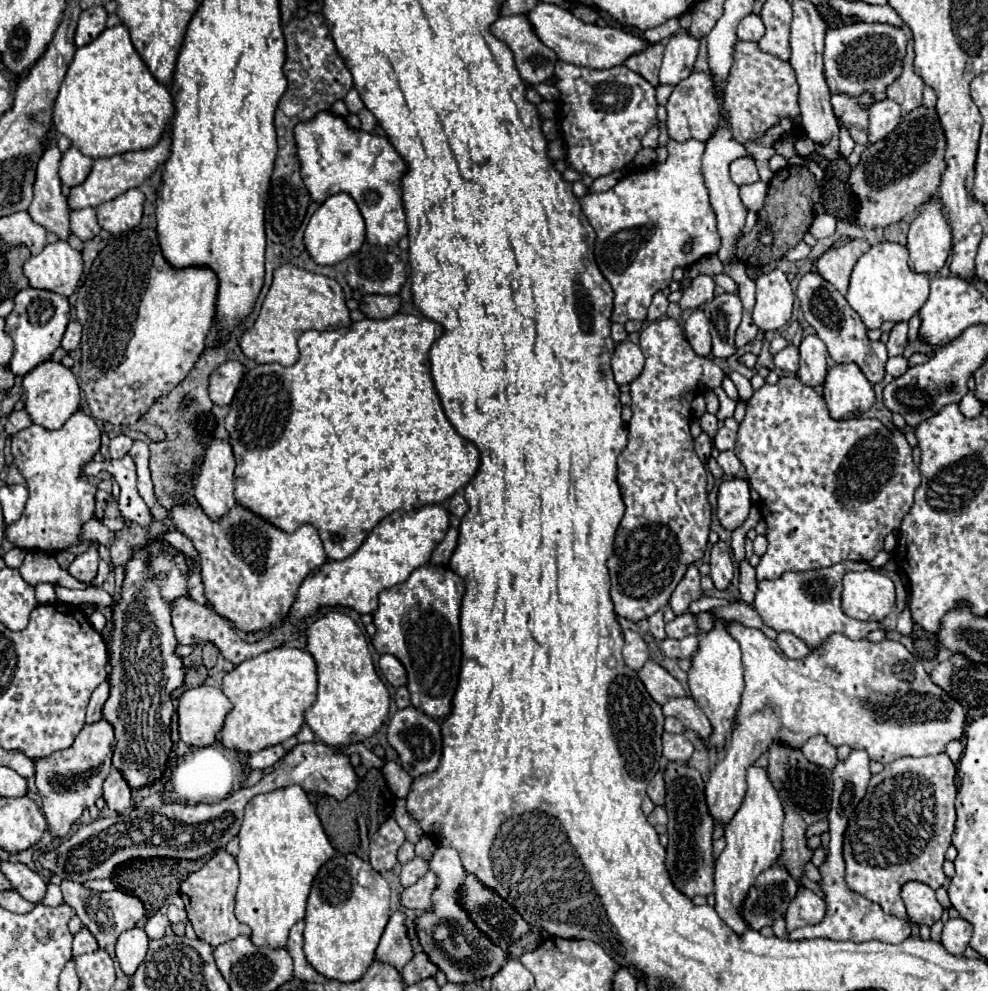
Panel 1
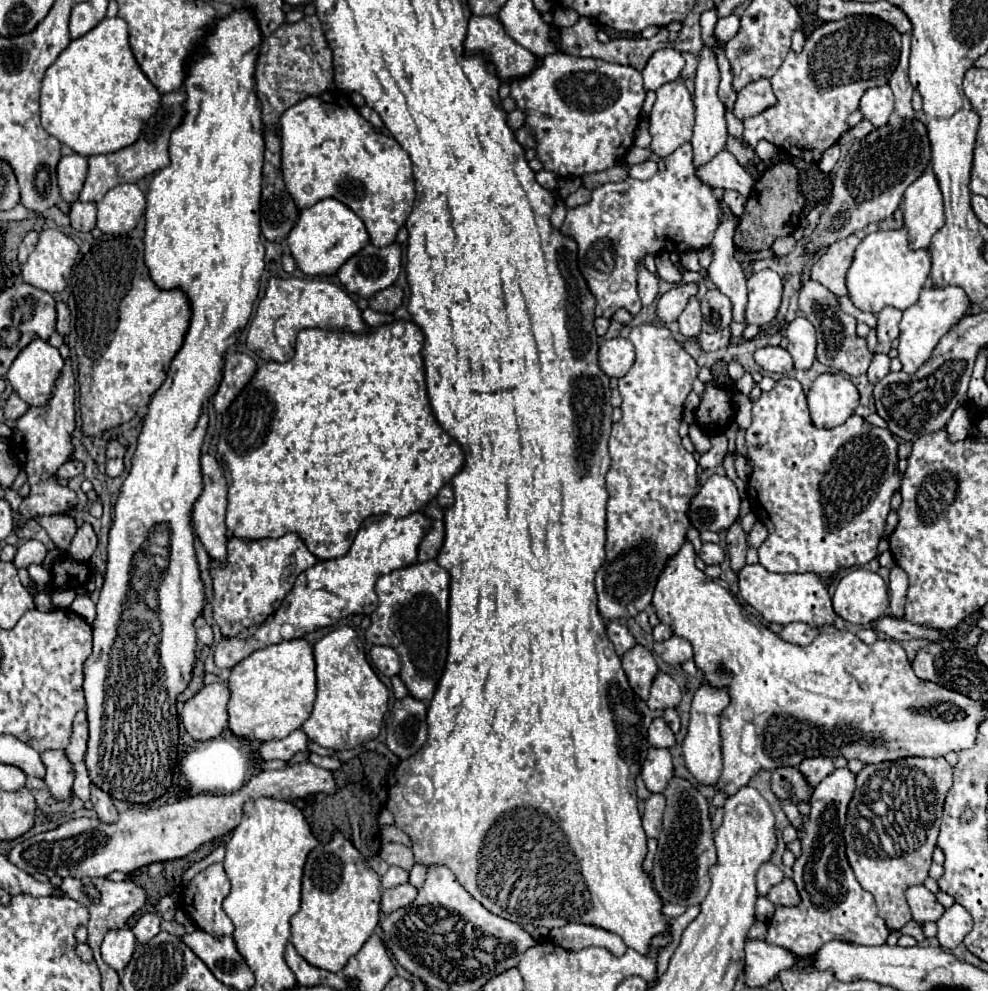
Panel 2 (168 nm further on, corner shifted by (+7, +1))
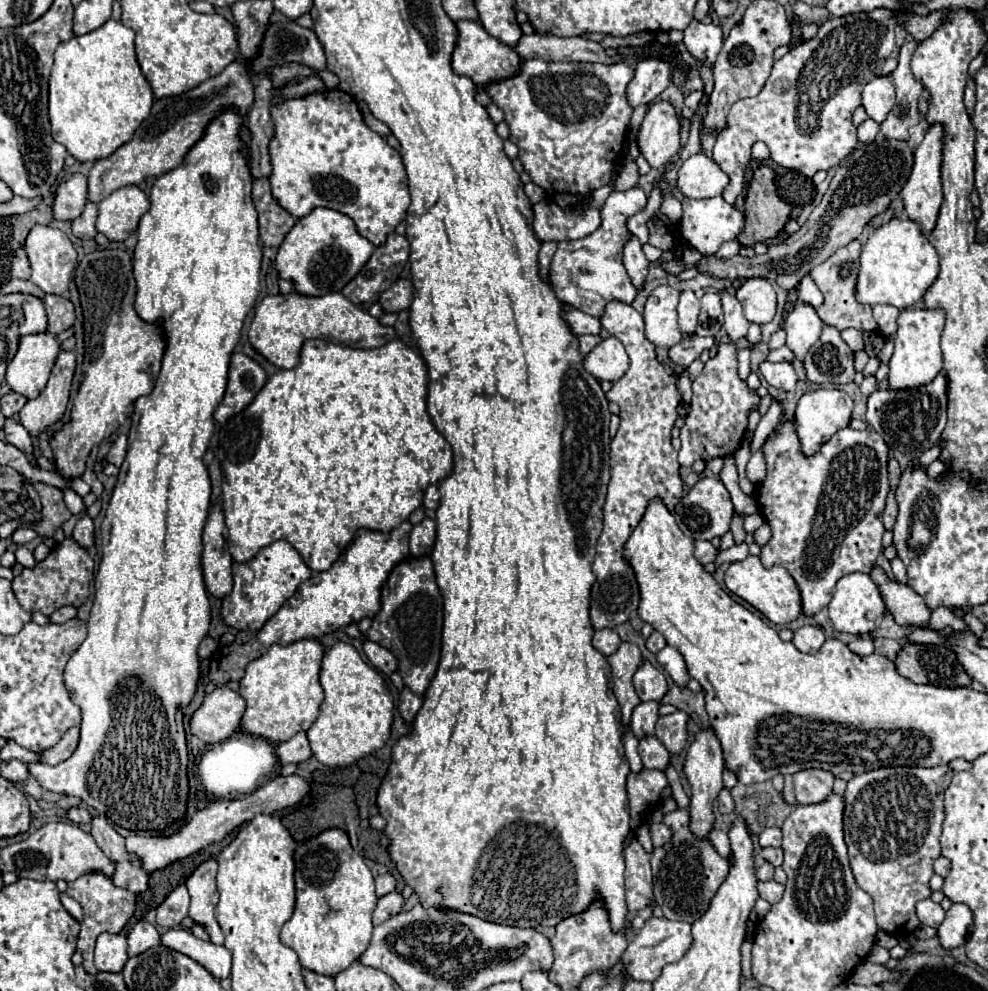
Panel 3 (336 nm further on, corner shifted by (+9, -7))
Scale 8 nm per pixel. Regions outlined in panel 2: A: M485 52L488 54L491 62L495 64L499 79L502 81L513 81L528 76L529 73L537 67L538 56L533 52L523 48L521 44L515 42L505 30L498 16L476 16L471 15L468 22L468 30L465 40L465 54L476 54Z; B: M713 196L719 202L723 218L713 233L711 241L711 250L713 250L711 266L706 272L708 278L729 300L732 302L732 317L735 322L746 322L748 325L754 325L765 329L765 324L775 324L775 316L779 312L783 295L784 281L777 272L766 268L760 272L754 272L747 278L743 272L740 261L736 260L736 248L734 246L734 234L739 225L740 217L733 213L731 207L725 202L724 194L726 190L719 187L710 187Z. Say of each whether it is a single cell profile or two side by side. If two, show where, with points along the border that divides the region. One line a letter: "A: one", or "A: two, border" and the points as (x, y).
A: one
B: two, border (748, 278), (745, 283), (747, 300), (744, 309), (744, 321)

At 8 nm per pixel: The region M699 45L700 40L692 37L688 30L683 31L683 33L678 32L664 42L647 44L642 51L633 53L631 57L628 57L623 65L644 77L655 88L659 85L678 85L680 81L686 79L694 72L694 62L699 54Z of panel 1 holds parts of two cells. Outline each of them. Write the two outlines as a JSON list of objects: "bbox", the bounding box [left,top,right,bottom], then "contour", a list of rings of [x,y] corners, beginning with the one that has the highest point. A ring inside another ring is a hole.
[{"bbox":[659,30,700,85],"contour":[[[688,30],[678,32],[666,41],[663,61],[659,72],[659,85],[678,85],[689,77],[699,54],[700,40],[692,37]]]},{"bbox":[623,41,665,88],"contour":[[[663,41],[659,43],[649,43],[642,51],[633,53],[631,57],[628,57],[623,65],[626,65],[628,69],[644,77],[650,85],[657,88],[657,86],[659,86],[658,77],[664,51],[665,44]]]}]

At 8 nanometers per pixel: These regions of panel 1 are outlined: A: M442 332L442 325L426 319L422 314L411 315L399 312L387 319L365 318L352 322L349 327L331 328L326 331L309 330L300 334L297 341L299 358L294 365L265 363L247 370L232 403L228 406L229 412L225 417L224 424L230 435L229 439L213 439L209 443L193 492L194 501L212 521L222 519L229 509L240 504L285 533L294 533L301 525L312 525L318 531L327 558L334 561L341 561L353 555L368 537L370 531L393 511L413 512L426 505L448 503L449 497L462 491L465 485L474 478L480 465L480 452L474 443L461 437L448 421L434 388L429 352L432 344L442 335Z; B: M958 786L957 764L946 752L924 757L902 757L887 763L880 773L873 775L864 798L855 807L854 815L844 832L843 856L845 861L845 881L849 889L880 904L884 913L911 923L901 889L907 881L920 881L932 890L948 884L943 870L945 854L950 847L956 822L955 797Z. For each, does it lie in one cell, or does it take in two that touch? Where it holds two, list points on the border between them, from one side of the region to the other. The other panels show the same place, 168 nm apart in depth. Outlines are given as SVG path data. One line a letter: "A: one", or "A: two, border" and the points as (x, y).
A: two, border (228, 439), (235, 460), (233, 478), (234, 498), (237, 503)
B: one

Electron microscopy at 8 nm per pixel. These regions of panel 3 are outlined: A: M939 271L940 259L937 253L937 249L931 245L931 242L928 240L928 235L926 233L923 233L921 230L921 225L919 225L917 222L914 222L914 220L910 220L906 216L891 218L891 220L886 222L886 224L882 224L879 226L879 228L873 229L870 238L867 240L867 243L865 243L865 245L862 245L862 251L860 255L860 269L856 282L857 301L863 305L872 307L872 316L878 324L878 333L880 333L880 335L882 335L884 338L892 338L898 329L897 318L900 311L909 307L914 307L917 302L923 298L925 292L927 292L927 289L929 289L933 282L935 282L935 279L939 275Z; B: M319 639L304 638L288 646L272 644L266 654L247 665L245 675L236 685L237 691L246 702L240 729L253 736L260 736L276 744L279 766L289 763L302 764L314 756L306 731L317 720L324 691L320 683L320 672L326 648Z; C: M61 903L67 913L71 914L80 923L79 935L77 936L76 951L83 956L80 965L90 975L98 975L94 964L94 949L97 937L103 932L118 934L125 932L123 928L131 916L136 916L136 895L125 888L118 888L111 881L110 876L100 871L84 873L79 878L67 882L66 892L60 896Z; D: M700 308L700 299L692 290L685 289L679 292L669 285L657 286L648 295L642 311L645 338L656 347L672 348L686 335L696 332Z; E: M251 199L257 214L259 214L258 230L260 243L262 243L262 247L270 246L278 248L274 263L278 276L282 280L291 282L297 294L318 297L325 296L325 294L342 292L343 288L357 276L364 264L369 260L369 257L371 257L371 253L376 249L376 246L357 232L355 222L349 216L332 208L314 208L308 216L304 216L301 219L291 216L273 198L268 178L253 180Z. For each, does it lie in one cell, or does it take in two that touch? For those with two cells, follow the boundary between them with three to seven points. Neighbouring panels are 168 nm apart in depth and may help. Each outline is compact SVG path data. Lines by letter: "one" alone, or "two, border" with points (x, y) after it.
A: two, border (871, 306), (876, 303), (890, 303), (900, 310)
B: two, border (305, 731), (299, 731), (276, 744)
C: two, border (64, 893), (72, 897), (80, 906), (83, 912), (80, 923)
D: two, border (680, 292), (676, 308), (677, 324), (684, 336)
E: two, border (298, 219), (288, 230), (278, 247)

